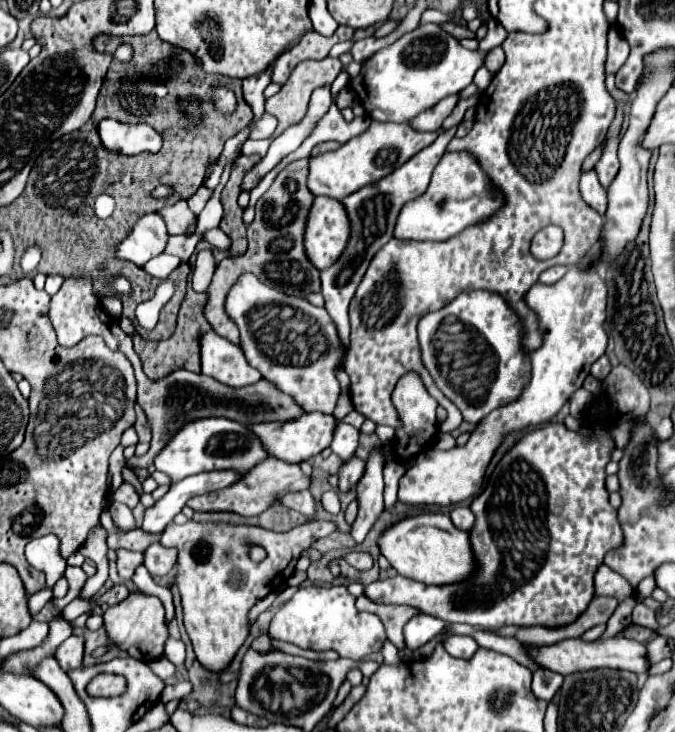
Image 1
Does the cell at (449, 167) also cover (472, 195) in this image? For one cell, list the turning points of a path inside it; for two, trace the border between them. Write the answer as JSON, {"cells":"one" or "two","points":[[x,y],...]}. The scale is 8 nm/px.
{"cells":"one","points":[[461,182]]}

